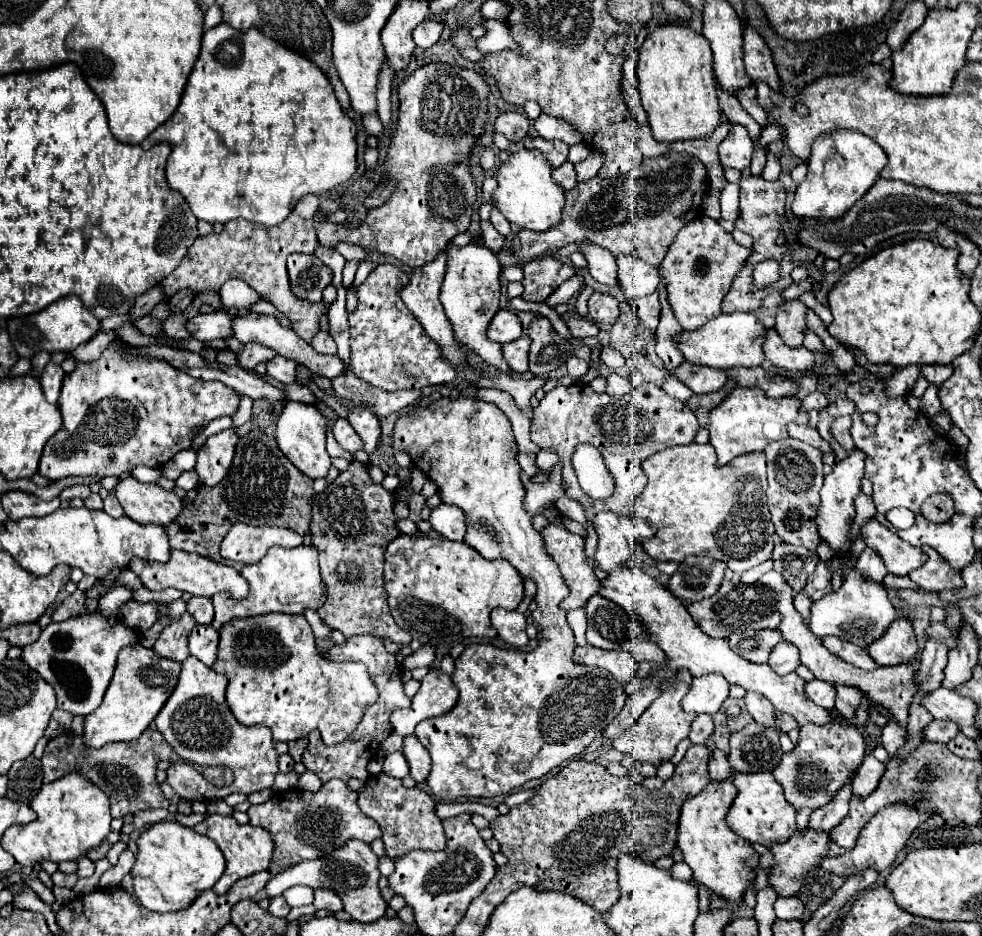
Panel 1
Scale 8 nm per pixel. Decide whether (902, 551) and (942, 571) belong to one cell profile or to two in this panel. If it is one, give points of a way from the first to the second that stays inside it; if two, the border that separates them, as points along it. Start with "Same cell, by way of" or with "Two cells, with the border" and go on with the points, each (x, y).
Two cells, with the border (909, 576), (914, 570), (916, 570), (916, 568), (921, 568), (928, 561), (928, 555), (921, 549), (921, 547)

